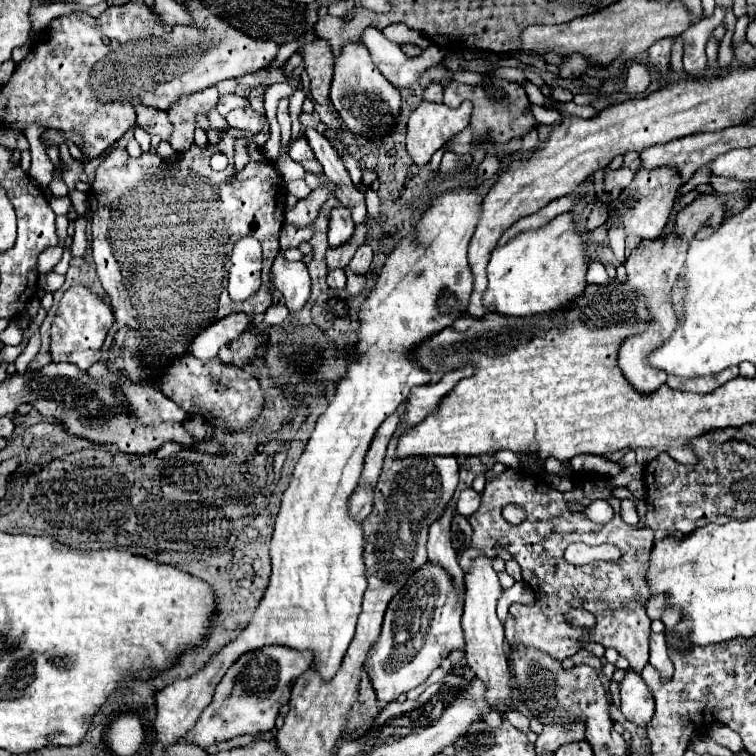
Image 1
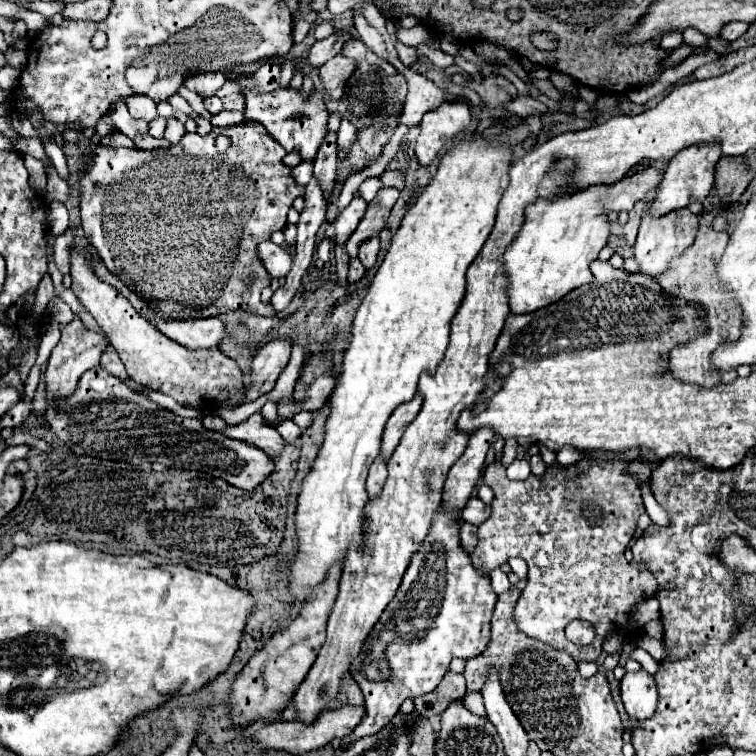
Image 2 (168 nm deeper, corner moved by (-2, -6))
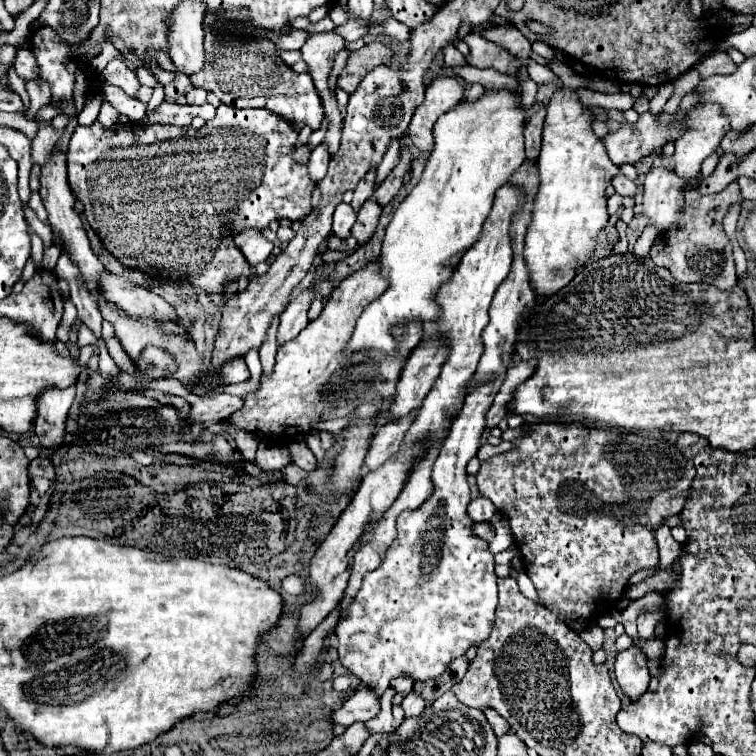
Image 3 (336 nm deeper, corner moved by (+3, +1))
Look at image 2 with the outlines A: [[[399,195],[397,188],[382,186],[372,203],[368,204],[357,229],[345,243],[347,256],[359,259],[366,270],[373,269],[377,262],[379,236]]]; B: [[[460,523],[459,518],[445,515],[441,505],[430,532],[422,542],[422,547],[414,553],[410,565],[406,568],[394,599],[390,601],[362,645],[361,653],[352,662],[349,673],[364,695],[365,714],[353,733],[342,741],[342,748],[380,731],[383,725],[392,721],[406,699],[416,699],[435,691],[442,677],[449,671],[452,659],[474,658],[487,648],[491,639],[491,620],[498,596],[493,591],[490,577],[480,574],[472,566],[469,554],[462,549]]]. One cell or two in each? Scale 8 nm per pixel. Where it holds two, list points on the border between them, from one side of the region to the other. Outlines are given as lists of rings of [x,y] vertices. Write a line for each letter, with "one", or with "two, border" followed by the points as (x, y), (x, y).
A: two, border (378, 237), (372, 236), (366, 239), (358, 247), (357, 257)
B: one

